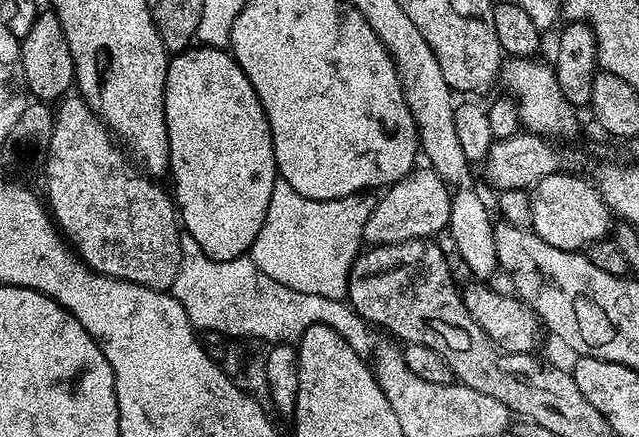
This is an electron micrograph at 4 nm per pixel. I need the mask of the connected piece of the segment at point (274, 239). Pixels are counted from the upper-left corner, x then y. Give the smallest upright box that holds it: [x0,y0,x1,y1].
[249,178,378,300]

